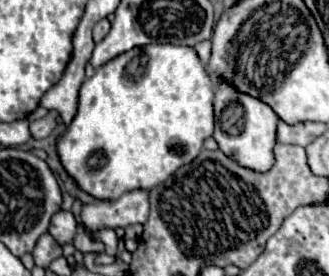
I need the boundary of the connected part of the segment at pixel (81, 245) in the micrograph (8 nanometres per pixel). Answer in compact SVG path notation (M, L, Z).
M79 223L77 225L77 231L75 231L75 237L73 237L73 245L77 251L97 251L97 253L103 253L103 245L101 243L93 243L85 231L85 227Z

